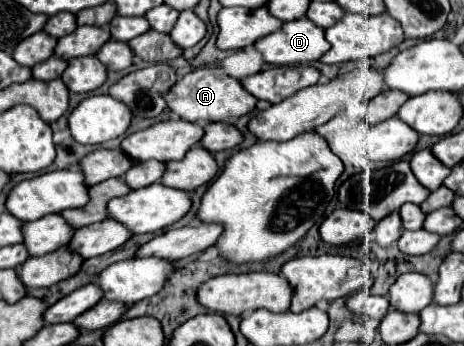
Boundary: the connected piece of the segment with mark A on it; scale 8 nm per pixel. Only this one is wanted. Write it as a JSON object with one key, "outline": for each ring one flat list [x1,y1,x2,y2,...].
{"outline":[[219,67,193,69,173,85,165,99,169,109,185,121,235,121,251,113,257,103,257,99,243,89,239,79,225,75]]}

